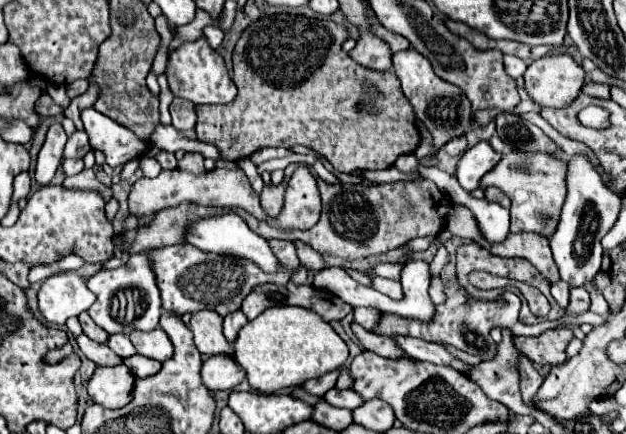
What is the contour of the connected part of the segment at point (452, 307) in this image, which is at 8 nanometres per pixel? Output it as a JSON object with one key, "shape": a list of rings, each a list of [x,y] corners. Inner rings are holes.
{"shape":[[[455,280],[445,284],[445,294],[447,294],[447,302],[443,306],[437,306],[433,322],[419,322],[419,320],[407,320],[407,318],[395,316],[395,314],[383,314],[381,322],[377,324],[377,328],[373,332],[383,334],[383,336],[391,336],[391,334],[417,336],[427,342],[447,342],[447,344],[451,344],[463,352],[469,352],[469,354],[485,354],[487,346],[495,346],[489,338],[489,328],[497,324],[495,318],[511,318],[511,322],[515,322],[515,316],[511,312],[519,312],[519,308],[521,308],[521,300],[513,294],[503,296],[505,300],[509,300],[505,308],[497,306],[495,302],[473,300],[465,294],[465,290]],[[471,334],[475,336],[473,342],[471,342]]]}

